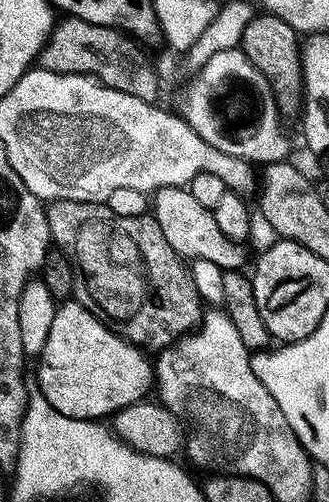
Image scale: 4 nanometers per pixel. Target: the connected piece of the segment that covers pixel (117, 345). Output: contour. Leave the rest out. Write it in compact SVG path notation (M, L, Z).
M72 298L58 303L47 342L36 364L36 387L43 398L59 414L76 420L104 421L113 413L146 399L150 395L149 387L155 384L155 368L150 357L137 345L115 335L95 314Z

